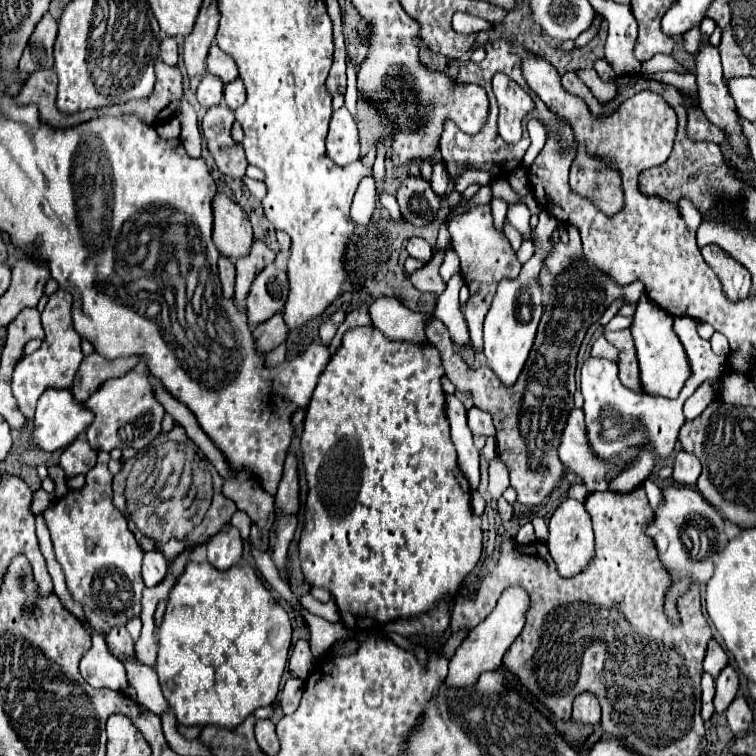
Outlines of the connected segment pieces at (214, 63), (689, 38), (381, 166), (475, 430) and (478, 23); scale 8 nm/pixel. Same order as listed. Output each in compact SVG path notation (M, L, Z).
M215 43L211 45L209 55L207 55L207 71L217 75L223 83L231 83L231 81L237 79L235 61L227 53L223 53Z
M691 29L691 33L687 33L683 37L685 37L685 50L692 55L698 53L702 43L701 31L699 29Z
M384 138L378 142L378 148L377 159L375 159L373 164L373 172L374 180L377 183L381 183L385 177L386 147Z
M471 407L467 411L467 425L473 435L495 435L495 427L491 423L491 415L479 407Z
M455 13L453 15L453 29L457 33L475 33L475 31L491 30L492 25L489 25L487 21L479 19L479 17L473 17L473 15L467 15L467 13Z

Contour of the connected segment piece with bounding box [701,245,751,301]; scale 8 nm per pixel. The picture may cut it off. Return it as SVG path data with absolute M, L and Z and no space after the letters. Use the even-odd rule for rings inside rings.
M705 245L701 249L701 255L707 261L707 265L715 271L715 275L719 277L723 291L731 301L741 301L749 295L751 275L741 263L729 257L719 245Z

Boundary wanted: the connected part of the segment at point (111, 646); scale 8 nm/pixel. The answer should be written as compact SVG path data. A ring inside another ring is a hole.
M114 627L105 637L108 651L120 661L135 659L134 641L126 627Z

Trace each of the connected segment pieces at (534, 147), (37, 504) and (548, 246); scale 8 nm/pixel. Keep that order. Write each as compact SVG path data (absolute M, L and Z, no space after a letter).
M531 119L531 121L527 123L527 131L529 131L529 137L531 137L531 147L527 149L527 153L525 153L525 157L523 157L523 165L521 165L523 171L529 169L529 165L533 163L533 159L537 157L537 153L541 151L541 147L543 147L545 141L547 141L543 123L541 123L539 119Z
M40 488L33 494L31 511L33 511L35 515L43 513L47 508L51 507L56 500L57 498L52 493L48 493Z
M541 211L539 213L539 223L533 229L535 233L535 255L523 265L521 275L517 279L503 279L497 287L497 293L493 297L491 309L485 317L483 323L483 341L485 341L485 357L487 357L487 365L495 371L495 375L501 379L501 383L505 387L515 385L527 357L529 351L533 347L535 341L535 333L537 333L537 325L543 313L543 299L539 299L539 293L533 289L533 277L539 275L541 267L545 265L545 259L551 255L553 251L553 231L557 227L557 219L553 219L549 213Z

